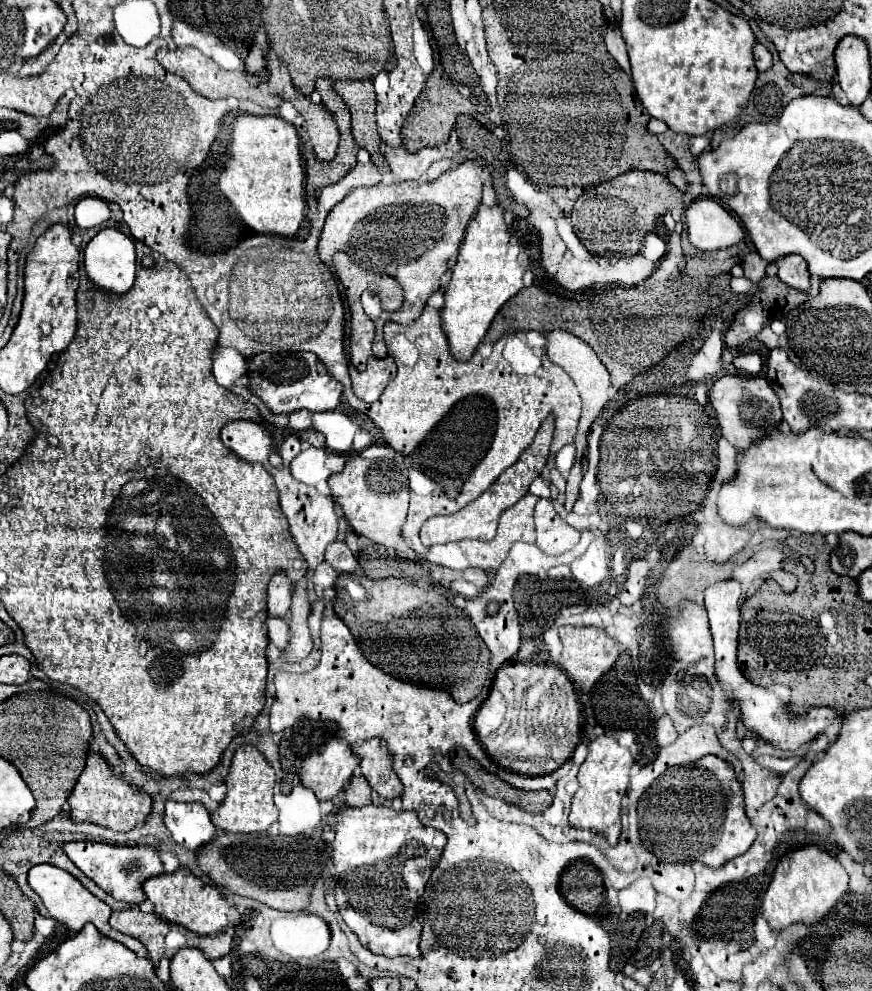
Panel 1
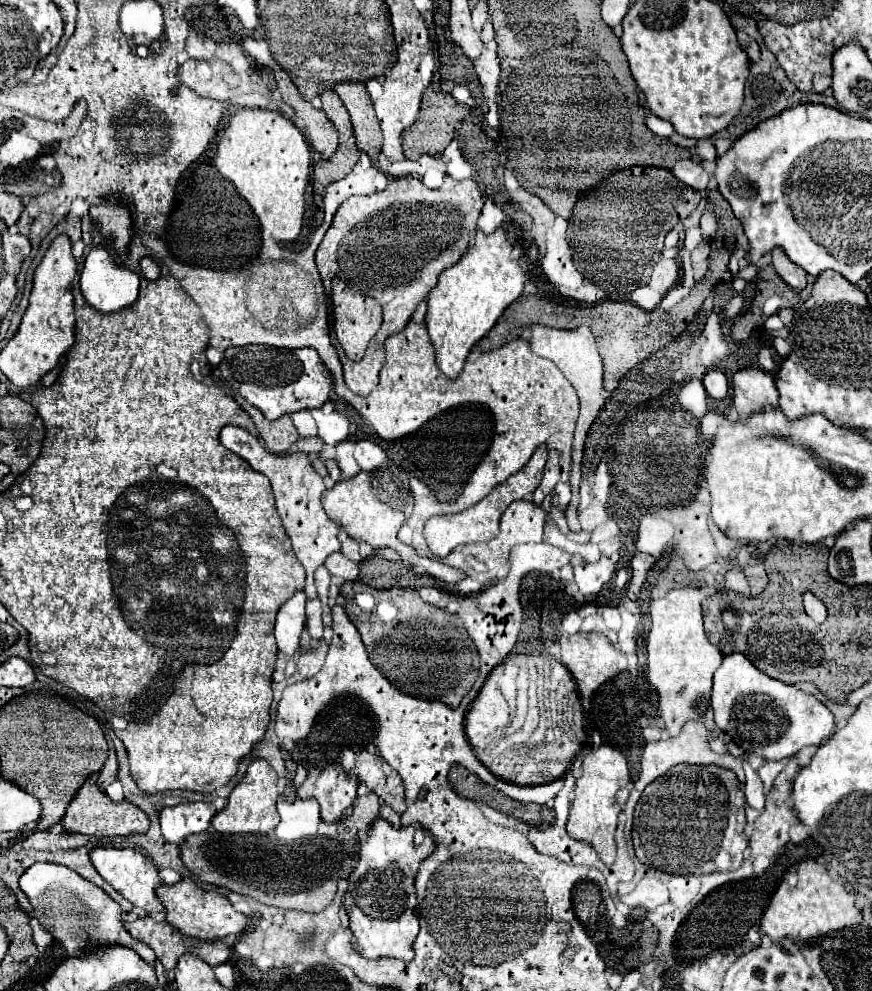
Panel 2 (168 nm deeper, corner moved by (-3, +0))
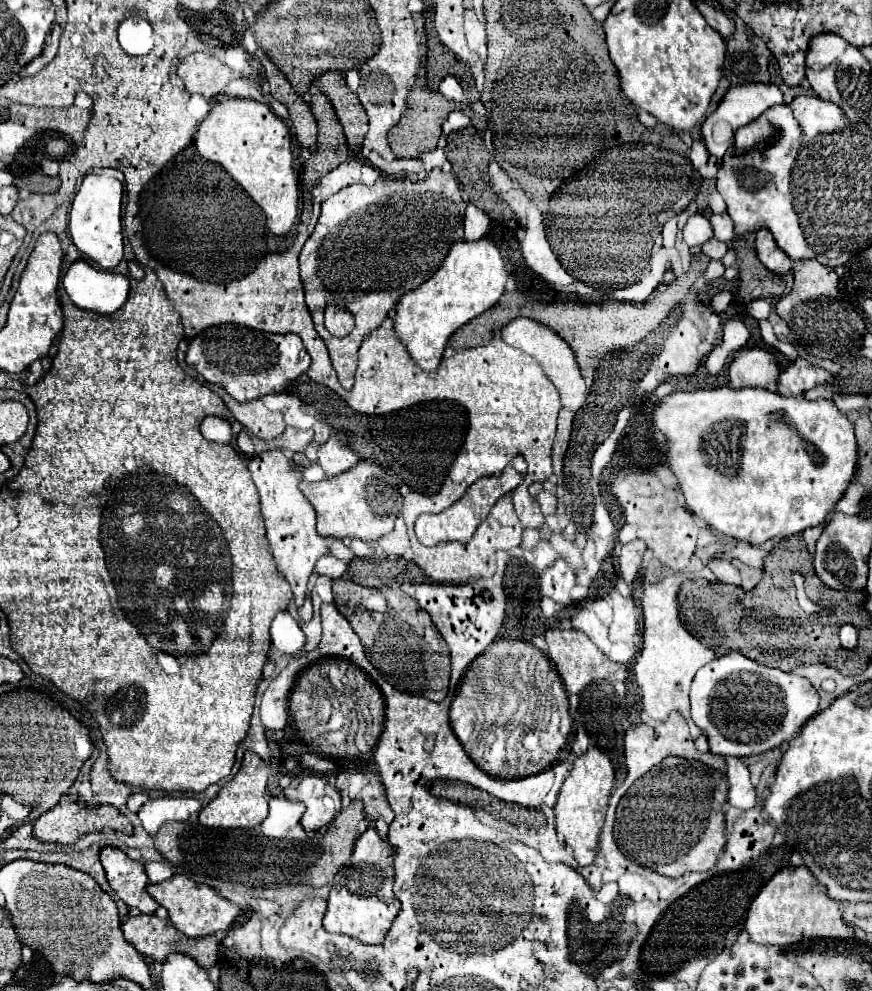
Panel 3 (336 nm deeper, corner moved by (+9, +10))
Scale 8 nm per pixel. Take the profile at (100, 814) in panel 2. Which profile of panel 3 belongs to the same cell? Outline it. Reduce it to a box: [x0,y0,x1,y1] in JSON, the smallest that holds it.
[34,794,132,844]

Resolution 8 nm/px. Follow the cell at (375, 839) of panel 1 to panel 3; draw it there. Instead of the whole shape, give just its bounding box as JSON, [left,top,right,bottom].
[324,826,400,944]

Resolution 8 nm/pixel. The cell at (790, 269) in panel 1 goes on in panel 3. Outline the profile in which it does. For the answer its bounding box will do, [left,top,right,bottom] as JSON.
[754,228,792,276]

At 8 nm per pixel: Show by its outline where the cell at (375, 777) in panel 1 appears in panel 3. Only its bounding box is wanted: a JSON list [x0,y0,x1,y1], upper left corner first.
[336,768,394,824]

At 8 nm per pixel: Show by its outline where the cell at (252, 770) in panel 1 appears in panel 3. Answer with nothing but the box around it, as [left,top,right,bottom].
[200,750,268,829]

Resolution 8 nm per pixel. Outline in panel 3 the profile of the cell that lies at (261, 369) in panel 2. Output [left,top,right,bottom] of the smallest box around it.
[186,326,310,402]

